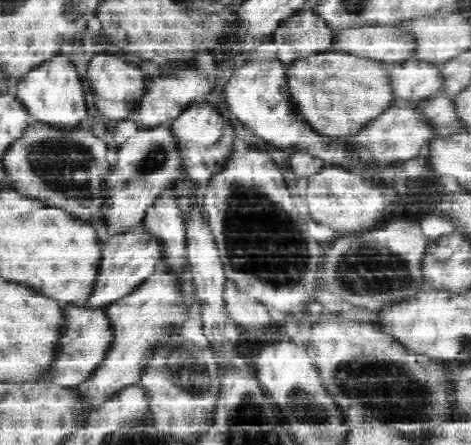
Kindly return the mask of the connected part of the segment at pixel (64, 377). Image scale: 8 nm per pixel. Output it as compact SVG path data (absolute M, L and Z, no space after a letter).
M71 307L66 313L66 330L62 337L59 357L54 363L52 372L46 376L48 381L54 381L63 387L80 386L91 379L95 370L108 358L111 347L114 346L115 330L110 315L103 307Z

